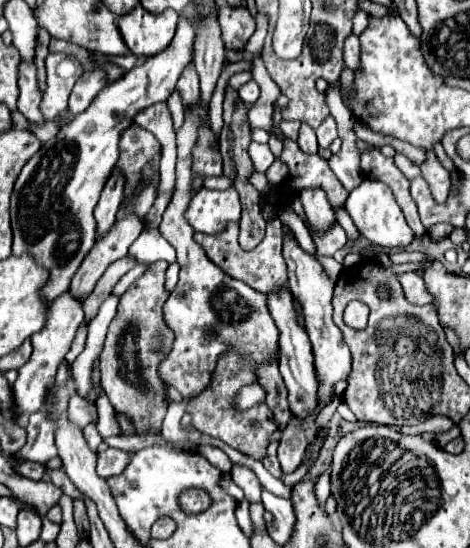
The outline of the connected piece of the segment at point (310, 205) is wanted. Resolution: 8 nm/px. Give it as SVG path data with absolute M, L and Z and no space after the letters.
M303 190L301 204L305 210L309 232L327 232L335 222L335 212L329 206L323 190Z

